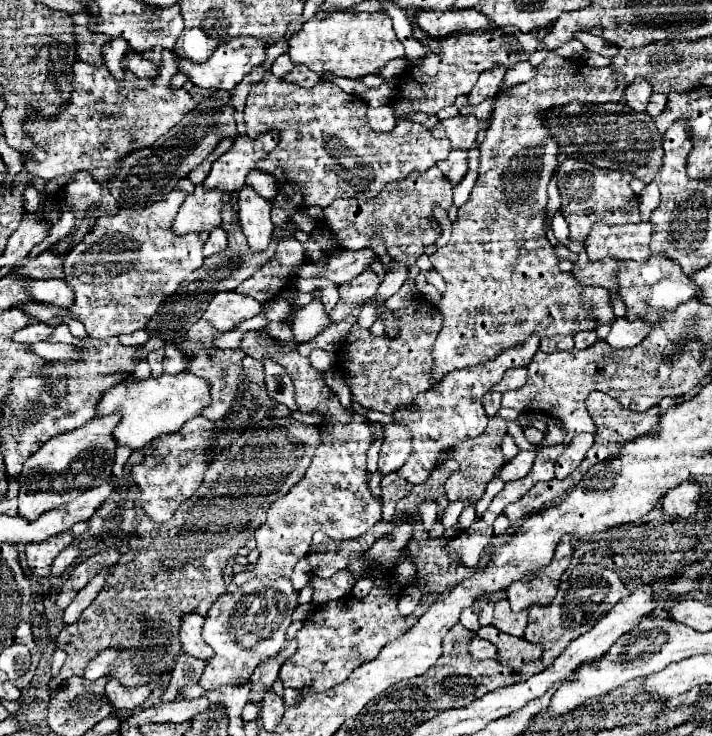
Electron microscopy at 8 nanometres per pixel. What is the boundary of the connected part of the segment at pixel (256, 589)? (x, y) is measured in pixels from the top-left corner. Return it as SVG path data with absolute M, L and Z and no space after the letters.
M256 578L250 584L238 586L234 592L222 594L212 604L202 630L204 638L212 638L214 658L206 664L200 686L204 690L214 690L220 684L244 682L254 672L254 668L264 662L264 658L272 658L272 654L278 654L296 606L298 592L286 578Z

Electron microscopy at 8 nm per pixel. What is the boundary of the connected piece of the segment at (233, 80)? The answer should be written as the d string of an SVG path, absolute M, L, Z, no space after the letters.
M238 36L238 38L232 38L232 42L226 42L226 44L220 44L214 54L202 62L202 64L196 64L196 62L188 62L188 60L178 60L180 64L180 72L188 74L190 80L200 86L200 88L206 88L206 90L216 90L216 88L222 88L222 90L232 90L246 74L252 72L254 66L260 66L264 60L266 60L266 50L268 50L268 42L262 40L262 38L252 38L252 36Z

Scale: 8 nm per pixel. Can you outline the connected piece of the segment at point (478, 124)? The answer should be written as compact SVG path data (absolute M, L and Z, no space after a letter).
M472 114L454 116L454 118L448 118L448 120L440 120L432 128L432 136L434 138L448 138L452 142L454 150L470 150L478 132L486 130L488 126L490 126L490 118L482 122Z

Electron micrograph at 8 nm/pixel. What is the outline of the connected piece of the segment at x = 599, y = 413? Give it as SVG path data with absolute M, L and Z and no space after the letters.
M592 392L586 406L598 428L596 444L592 448L594 460L610 458L628 438L634 438L636 434L644 434L648 430L656 430L656 422L660 418L658 408L634 414L632 410L624 410L618 402L602 392Z

